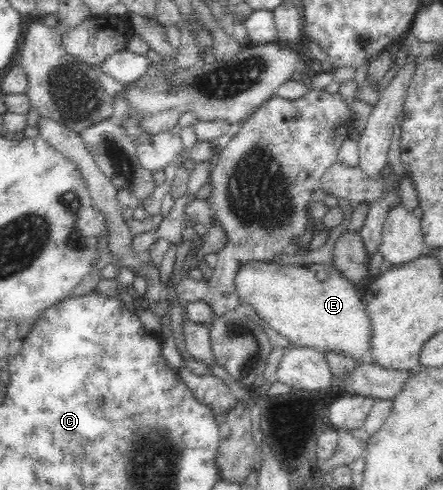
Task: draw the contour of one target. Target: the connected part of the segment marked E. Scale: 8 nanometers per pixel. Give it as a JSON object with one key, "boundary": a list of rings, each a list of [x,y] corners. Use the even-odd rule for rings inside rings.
{"boundary":[[[252,261],[241,266],[233,283],[241,304],[251,305],[258,316],[288,338],[291,345],[313,347],[322,353],[335,351],[352,358],[356,364],[369,362],[373,325],[362,292],[333,265],[280,266]]]}

